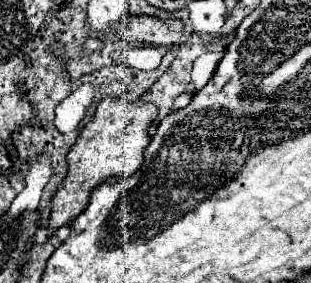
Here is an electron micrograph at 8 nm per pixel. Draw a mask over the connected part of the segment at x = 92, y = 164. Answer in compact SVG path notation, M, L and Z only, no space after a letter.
M105 96L97 104L95 116L83 126L79 138L75 140L75 144L67 154L69 174L63 180L63 188L59 188L53 198L53 210L47 228L49 236L83 212L83 208L89 204L89 194L101 182L113 176L127 178L139 170L139 166L143 164L143 150L151 142L149 126L155 120L157 120L157 108L153 108L153 104L125 102L123 98L115 96Z

